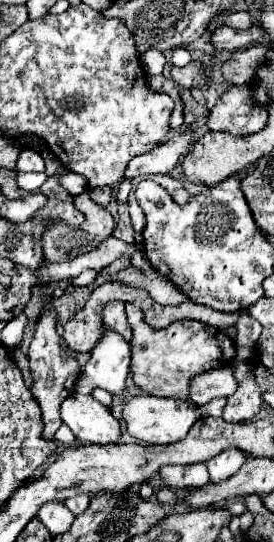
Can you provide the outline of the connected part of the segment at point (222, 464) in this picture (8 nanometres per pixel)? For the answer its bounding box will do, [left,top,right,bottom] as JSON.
[207,448,245,484]

